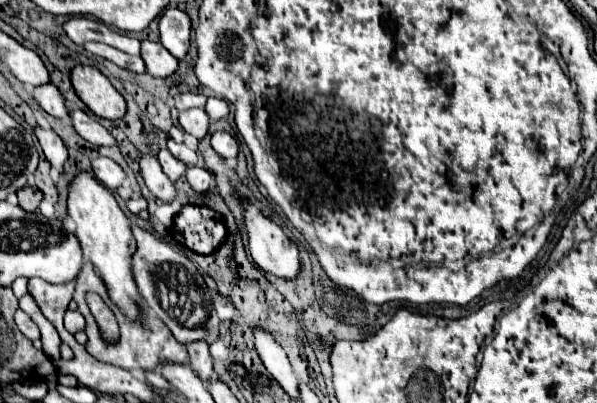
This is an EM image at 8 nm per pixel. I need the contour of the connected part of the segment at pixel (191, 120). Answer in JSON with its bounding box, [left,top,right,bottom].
[180,109,210,139]

